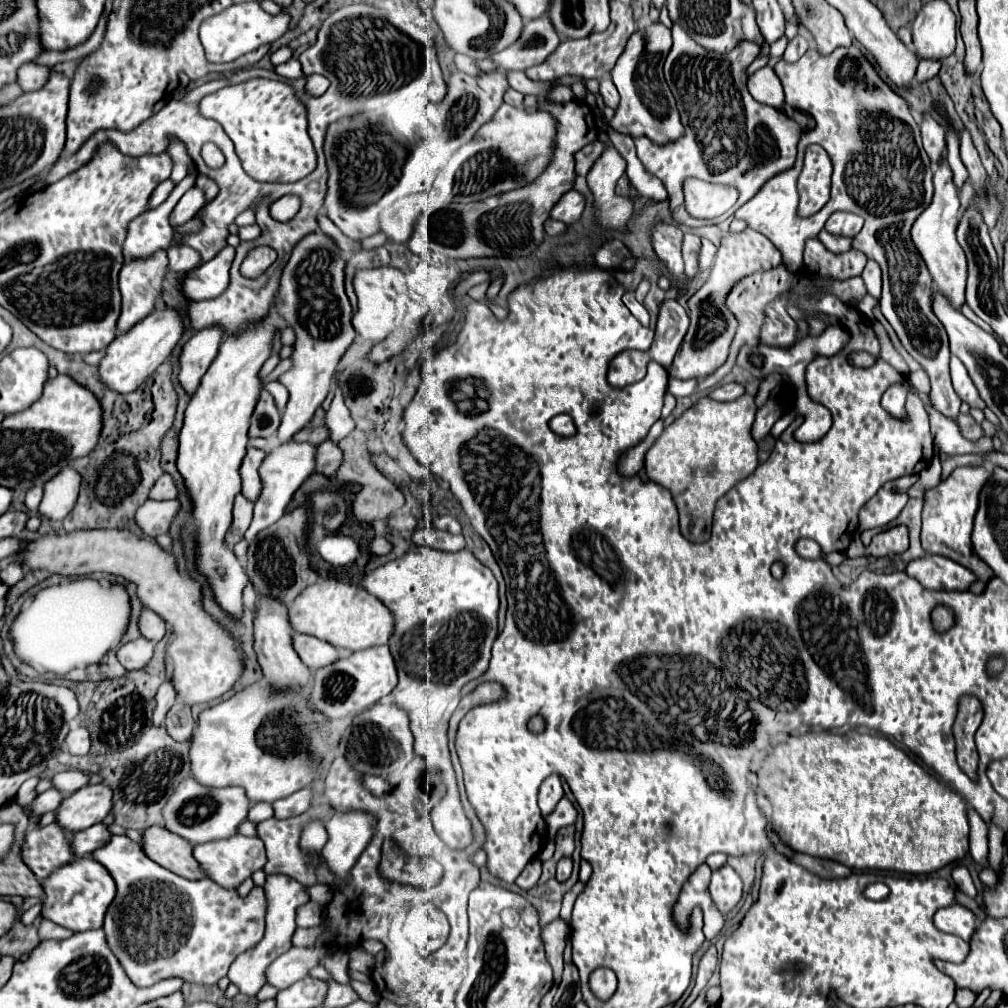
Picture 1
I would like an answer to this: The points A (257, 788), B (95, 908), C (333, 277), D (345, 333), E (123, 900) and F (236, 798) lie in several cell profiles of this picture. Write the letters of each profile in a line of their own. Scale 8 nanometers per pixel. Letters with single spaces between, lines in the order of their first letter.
A
B
C D
E
F

